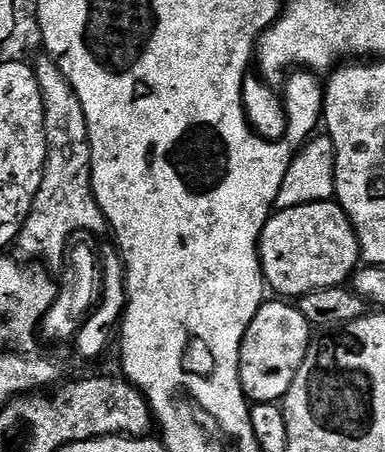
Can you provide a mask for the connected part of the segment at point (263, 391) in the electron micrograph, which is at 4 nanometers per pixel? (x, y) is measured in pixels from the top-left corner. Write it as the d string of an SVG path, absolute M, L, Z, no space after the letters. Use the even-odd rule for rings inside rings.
M268 299L254 315L240 344L240 382L249 402L279 402L290 391L314 333L295 304L284 299Z

